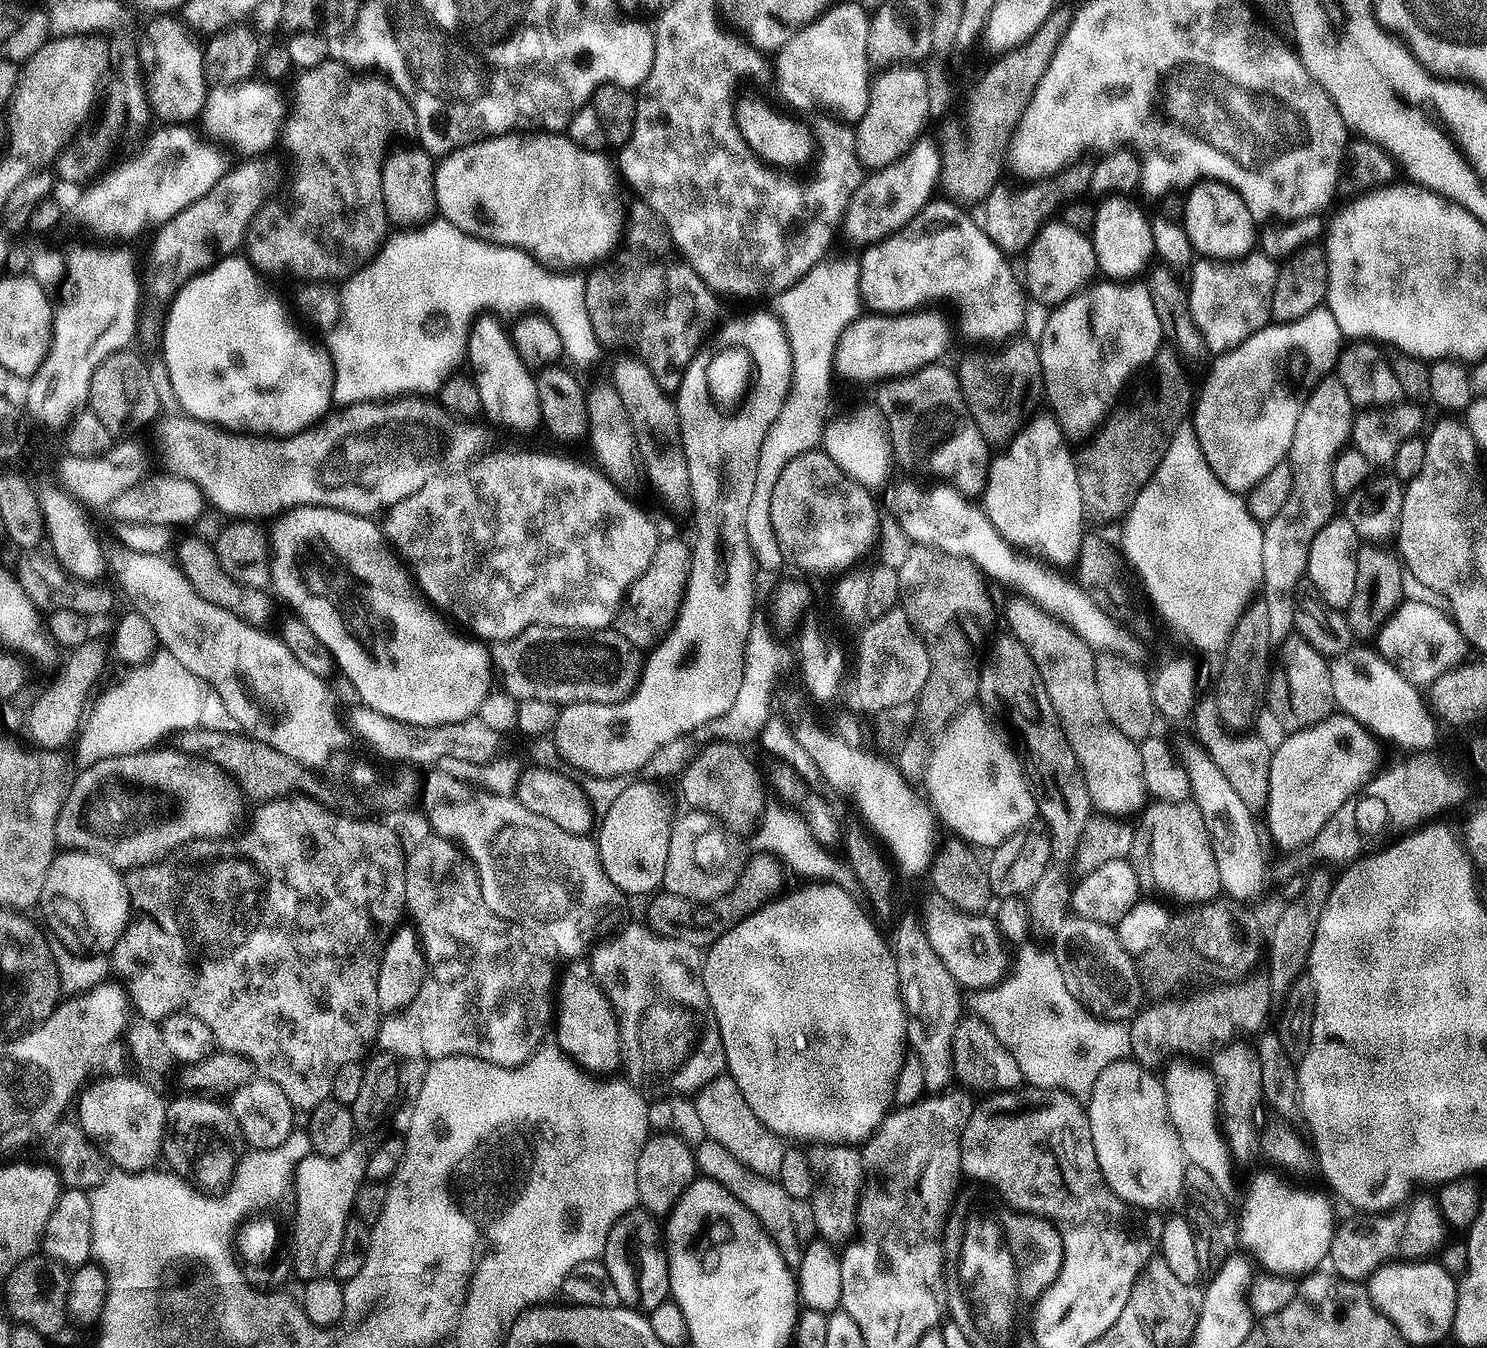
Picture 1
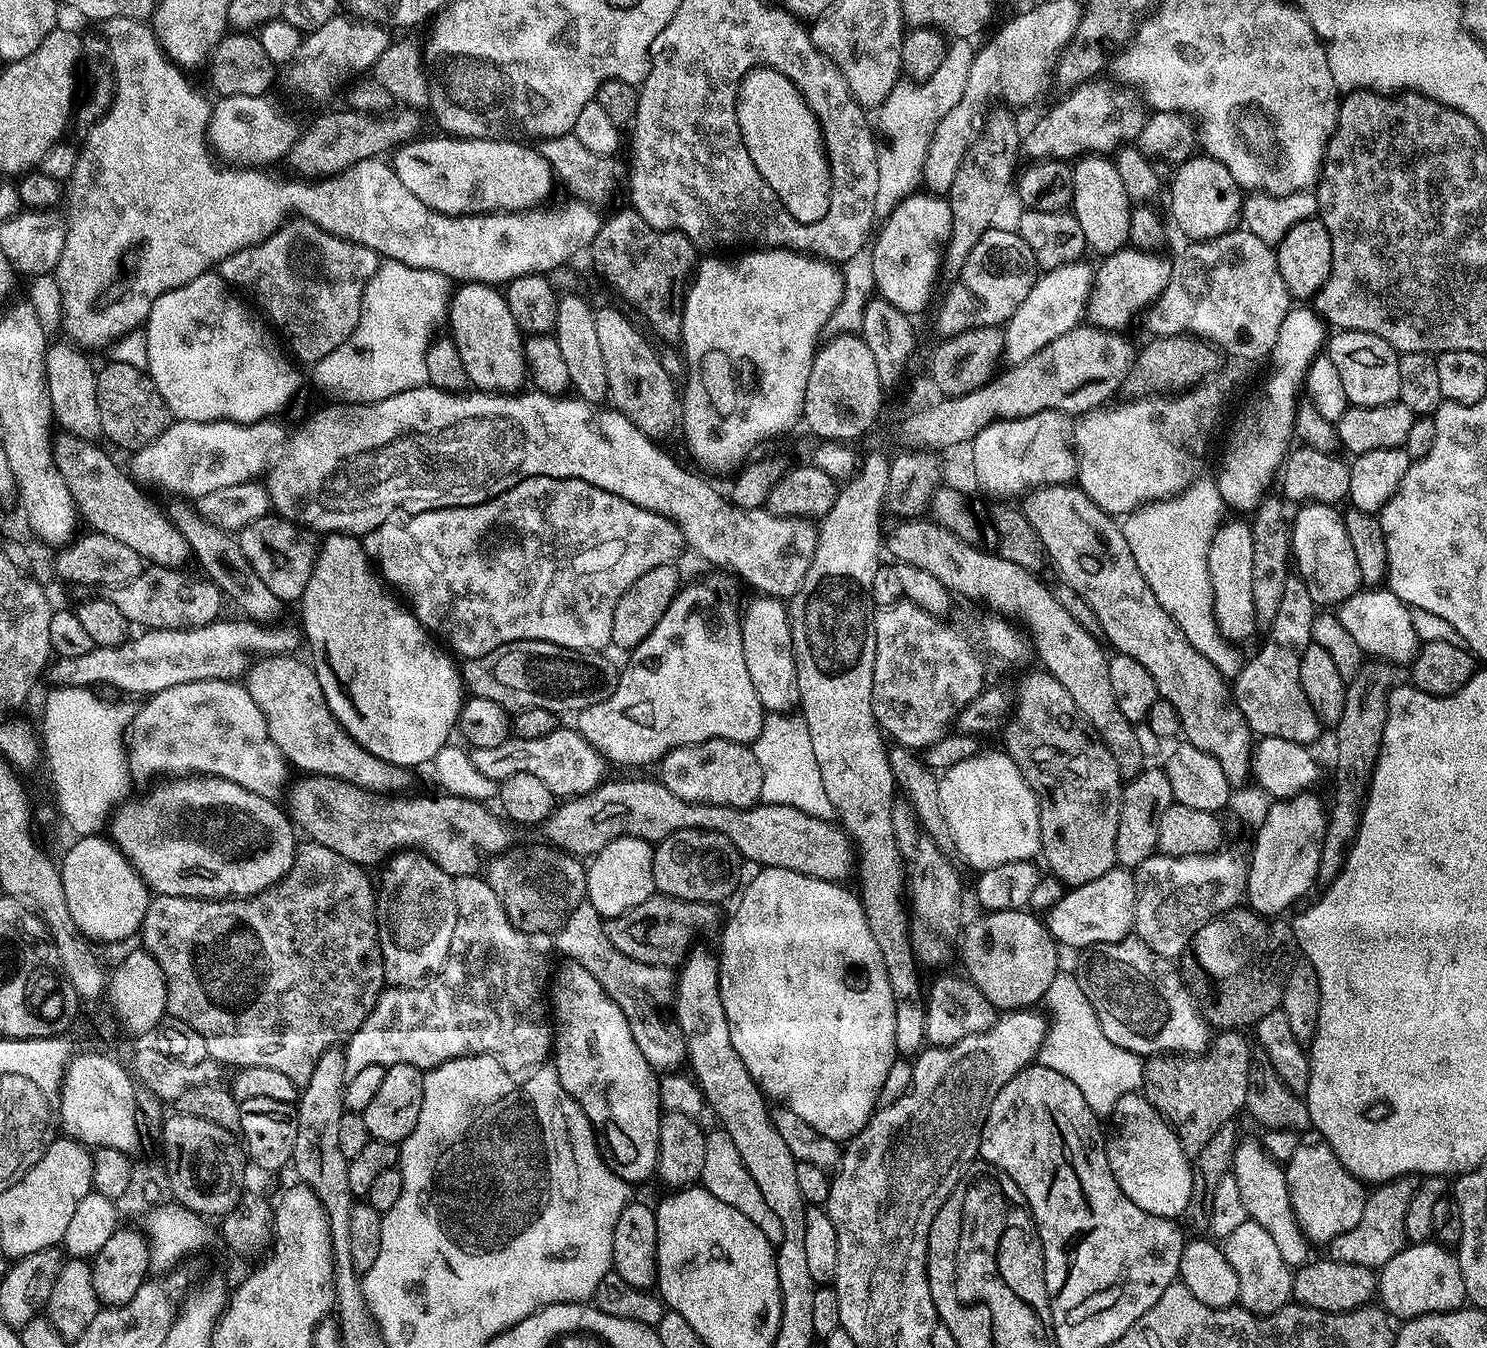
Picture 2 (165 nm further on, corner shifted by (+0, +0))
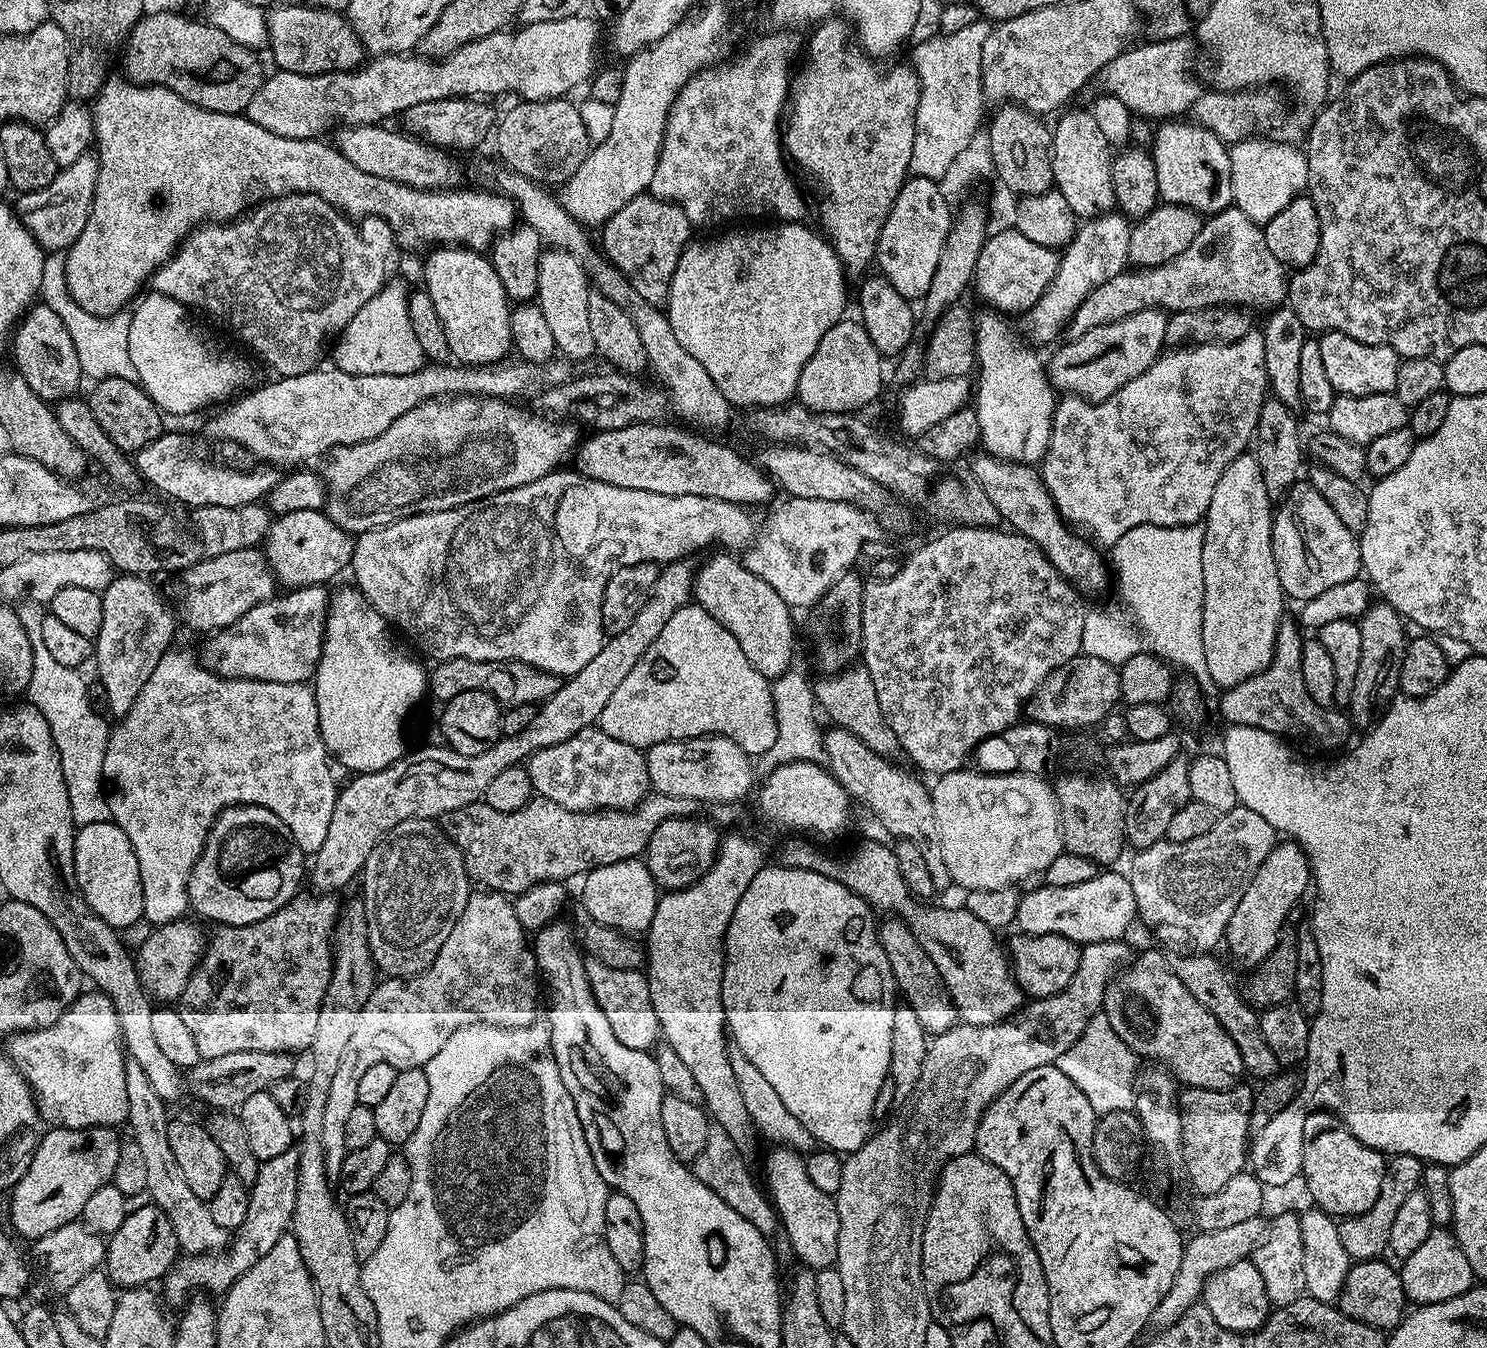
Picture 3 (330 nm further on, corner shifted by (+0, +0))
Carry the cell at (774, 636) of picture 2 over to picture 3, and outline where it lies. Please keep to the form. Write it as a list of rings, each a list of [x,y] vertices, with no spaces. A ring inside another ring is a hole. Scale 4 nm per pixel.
[[[720,555],[724,556],[712,556],[698,568],[695,603],[701,604],[734,634],[738,646],[742,646],[742,654],[750,658],[750,666],[771,682],[793,667],[792,647],[796,644],[796,636],[792,633],[793,609],[769,584],[762,582],[758,574],[750,574],[743,562],[732,557],[735,555]]]

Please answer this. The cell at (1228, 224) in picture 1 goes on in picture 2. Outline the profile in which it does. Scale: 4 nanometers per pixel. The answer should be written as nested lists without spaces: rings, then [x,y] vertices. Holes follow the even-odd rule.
[[[1203,154],[1189,156],[1176,168],[1170,191],[1172,191],[1172,220],[1188,235],[1189,241],[1218,238],[1233,231],[1241,223],[1245,197],[1242,195],[1240,184],[1234,182],[1234,174],[1230,174],[1230,170],[1226,170],[1226,166],[1222,166],[1222,162],[1218,162],[1212,156]]]

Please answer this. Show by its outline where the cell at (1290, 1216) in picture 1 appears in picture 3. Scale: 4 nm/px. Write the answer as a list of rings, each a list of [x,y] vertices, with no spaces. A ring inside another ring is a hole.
[[[1323,1110],[1309,1111],[1306,1133],[1311,1135],[1304,1141],[1300,1171],[1302,1181],[1312,1195],[1311,1203],[1333,1218],[1357,1216],[1370,1210],[1382,1190],[1385,1153],[1358,1142],[1358,1138],[1341,1125],[1338,1117]]]

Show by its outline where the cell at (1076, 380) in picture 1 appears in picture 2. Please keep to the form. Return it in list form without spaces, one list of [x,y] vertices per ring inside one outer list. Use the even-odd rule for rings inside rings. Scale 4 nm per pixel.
[[[1125,246],[1111,252],[1110,255],[1103,257],[1095,269],[1092,278],[1092,288],[1088,295],[1088,304],[1086,307],[1086,320],[1089,325],[1102,328],[1106,332],[1119,333],[1126,327],[1136,315],[1143,313],[1151,304],[1166,290],[1166,282],[1170,282],[1170,270],[1172,269],[1172,260],[1155,252],[1143,252],[1131,246]]]

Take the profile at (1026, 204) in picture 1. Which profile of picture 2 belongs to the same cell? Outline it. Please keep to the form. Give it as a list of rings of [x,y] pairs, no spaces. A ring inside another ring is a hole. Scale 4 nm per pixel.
[[[1100,78],[1089,80],[1080,84],[1067,93],[1065,100],[1060,100],[1045,116],[1040,116],[1032,124],[1029,132],[1025,131],[1022,136],[1022,152],[1029,161],[1038,160],[1063,160],[1075,161],[1081,156],[1089,154],[1112,154],[1117,150],[1131,145],[1142,130],[1146,119],[1146,108],[1132,90],[1121,90],[1119,87],[1107,88]]]

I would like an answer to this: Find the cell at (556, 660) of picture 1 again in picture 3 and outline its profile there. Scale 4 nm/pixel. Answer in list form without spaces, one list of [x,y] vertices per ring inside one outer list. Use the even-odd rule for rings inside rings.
[[[450,658],[441,660],[436,669],[427,673],[427,691],[439,702],[447,702],[458,698],[458,694],[466,694],[466,690],[482,690],[496,699],[501,706],[513,708],[523,704],[537,706],[549,700],[562,683],[561,677],[538,670],[526,662],[503,660],[502,662],[478,662],[470,658]]]

